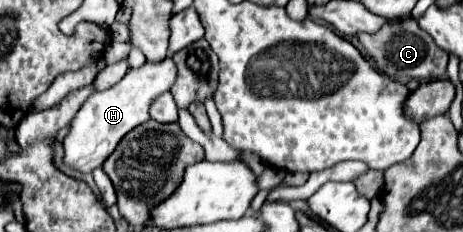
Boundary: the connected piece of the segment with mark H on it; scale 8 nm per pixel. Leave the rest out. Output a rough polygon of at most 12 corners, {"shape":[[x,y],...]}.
{"shape":[[172,57],[92,93],[64,139],[66,163],[100,167],[176,81]]}

